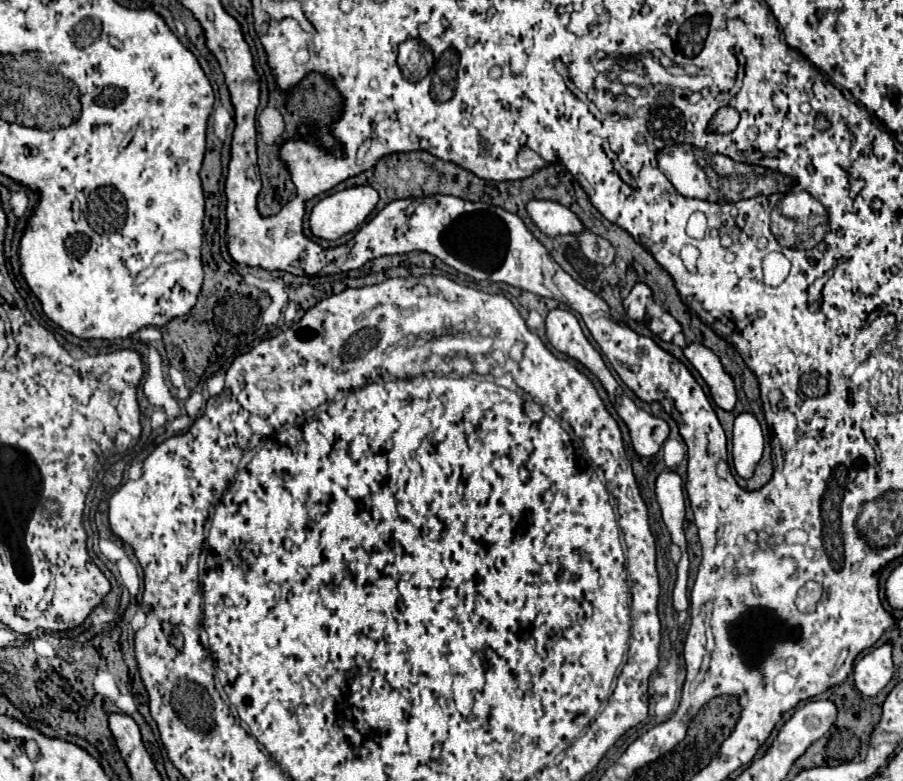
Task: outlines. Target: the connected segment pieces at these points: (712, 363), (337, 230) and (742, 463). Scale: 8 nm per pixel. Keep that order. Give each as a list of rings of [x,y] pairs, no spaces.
[[[698,343],[688,345],[684,349],[684,355],[710,387],[714,403],[724,411],[732,411],[736,405],[736,389],[732,377],[722,367],[720,357],[712,349]]]
[[[370,185],[332,193],[312,209],[310,229],[316,237],[338,239],[362,225],[374,211],[376,203],[378,191]]]
[[[740,413],[734,419],[734,435],[732,435],[732,461],[740,477],[750,479],[754,475],[756,463],[762,457],[764,437],[760,423],[750,413]]]

